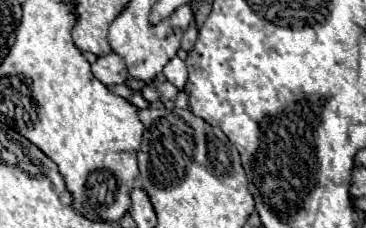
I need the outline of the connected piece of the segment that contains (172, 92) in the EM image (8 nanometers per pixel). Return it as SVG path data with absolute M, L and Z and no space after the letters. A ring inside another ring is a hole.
M154 81L154 83L150 83L150 85L160 93L160 99L162 99L162 101L174 101L176 95L178 95L178 89L176 89L170 81L164 81L164 83Z

